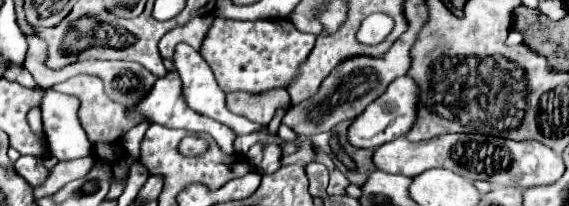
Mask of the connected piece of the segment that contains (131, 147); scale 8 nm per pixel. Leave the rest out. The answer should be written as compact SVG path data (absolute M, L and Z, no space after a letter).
M145 120L143 124L139 122L139 124L135 124L135 126L131 128L131 132L127 132L127 134L123 136L123 140L121 140L123 148L125 148L127 153L132 155L135 160L138 160L140 157L141 141L149 126L151 126L151 122L147 122L147 120Z

